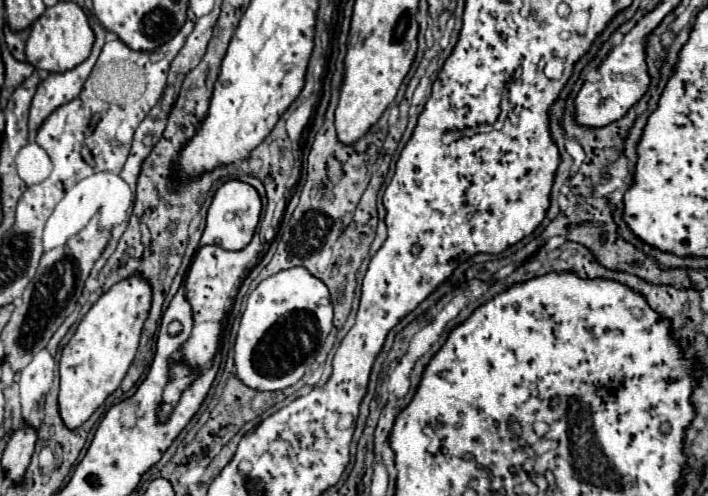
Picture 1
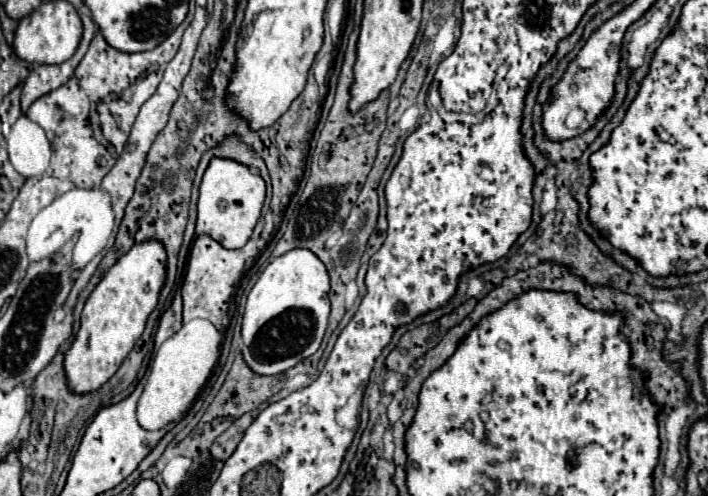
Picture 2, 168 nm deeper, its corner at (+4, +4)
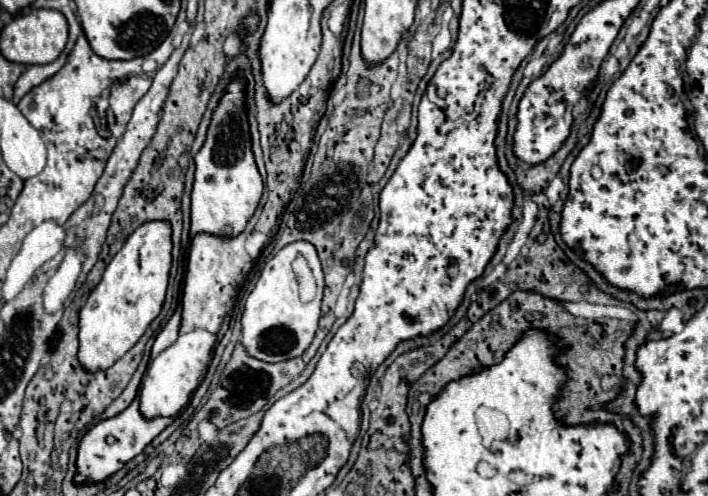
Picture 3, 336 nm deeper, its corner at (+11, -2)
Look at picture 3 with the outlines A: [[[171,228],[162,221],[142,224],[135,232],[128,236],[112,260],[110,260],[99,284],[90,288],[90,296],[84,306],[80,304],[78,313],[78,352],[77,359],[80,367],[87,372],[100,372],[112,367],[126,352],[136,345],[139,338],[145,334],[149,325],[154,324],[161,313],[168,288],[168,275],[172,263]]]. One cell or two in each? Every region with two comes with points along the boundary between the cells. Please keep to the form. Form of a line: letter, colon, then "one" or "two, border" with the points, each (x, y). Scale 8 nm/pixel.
A: one

